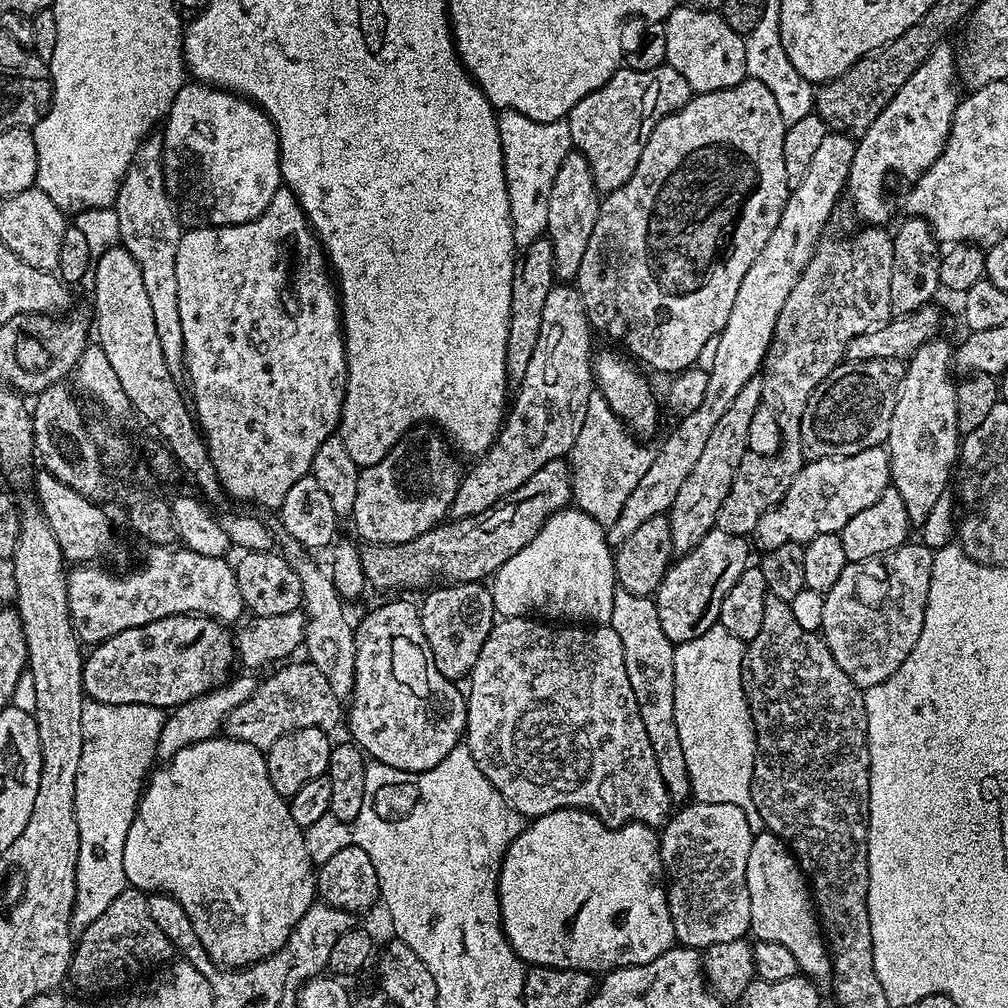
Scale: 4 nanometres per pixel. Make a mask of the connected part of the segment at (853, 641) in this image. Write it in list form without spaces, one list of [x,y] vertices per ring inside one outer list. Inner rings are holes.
[[[909,542],[881,556],[851,561],[844,567],[842,574],[838,574],[838,582],[834,582],[832,589],[823,593],[825,605],[819,631],[834,662],[855,682],[857,688],[867,690],[890,678],[890,674],[894,674],[902,662],[906,662],[910,650],[914,650],[922,634],[922,622],[928,605],[932,553],[933,549],[923,542]],[[886,648],[900,650],[894,654],[882,654]]]

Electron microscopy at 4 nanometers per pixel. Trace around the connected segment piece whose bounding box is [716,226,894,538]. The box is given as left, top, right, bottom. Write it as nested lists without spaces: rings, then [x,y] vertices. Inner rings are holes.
[[[884,226],[861,229],[853,236],[829,235],[821,239],[794,290],[790,290],[786,306],[782,306],[762,369],[762,380],[780,423],[782,443],[775,456],[749,452],[742,458],[730,494],[726,494],[726,502],[718,508],[716,527],[726,530],[726,534],[751,537],[760,519],[779,504],[806,463],[804,445],[800,442],[800,416],[810,394],[845,359],[852,339],[894,316],[890,296],[893,237]]]

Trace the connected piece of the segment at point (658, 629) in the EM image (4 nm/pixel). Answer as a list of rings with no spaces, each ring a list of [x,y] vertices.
[[[617,587],[610,627],[616,631],[618,638],[622,638],[626,674],[638,702],[638,714],[642,714],[642,726],[646,726],[650,746],[654,746],[654,758],[662,773],[662,782],[666,782],[666,790],[674,802],[687,801],[692,796],[690,774],[686,770],[686,758],[682,754],[682,742],[678,738],[678,722],[674,722],[674,645],[670,638],[666,638],[666,634],[662,634],[662,622],[658,618],[655,599],[652,596],[630,594],[625,588]]]

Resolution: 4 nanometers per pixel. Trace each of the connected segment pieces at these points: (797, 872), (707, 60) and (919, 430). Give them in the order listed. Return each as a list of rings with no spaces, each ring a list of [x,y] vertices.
[[[767,830],[753,835],[750,858],[746,858],[746,890],[750,890],[750,922],[755,939],[778,942],[781,946],[786,946],[786,950],[794,954],[803,975],[815,980],[817,985],[827,985],[832,978],[832,957],[828,954],[826,937],[820,926],[818,909],[813,901],[810,885],[800,869],[799,862],[793,856],[792,849]]]
[[[681,6],[668,15],[663,26],[667,67],[678,70],[678,74],[686,78],[693,93],[733,88],[748,76],[744,37],[730,30],[720,12],[703,12],[691,6]]]
[[[944,338],[931,340],[921,346],[906,361],[904,378],[900,381],[900,390],[894,406],[894,418],[890,418],[890,430],[886,441],[888,463],[892,466],[892,479],[902,502],[906,502],[906,514],[913,525],[922,526],[938,503],[948,491],[948,479],[952,476],[960,455],[962,433],[958,426],[958,402],[956,401],[957,381],[952,380],[954,373],[954,348]]]

